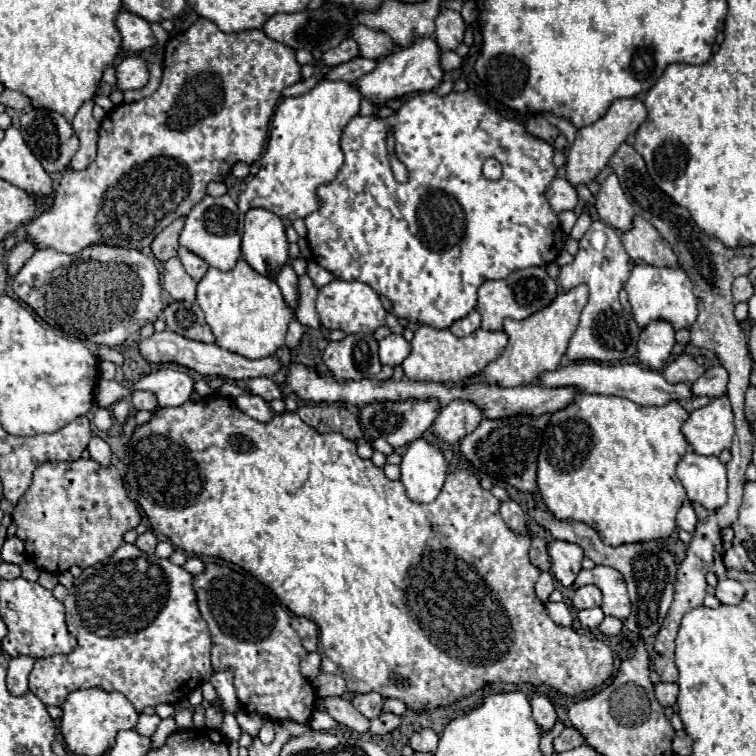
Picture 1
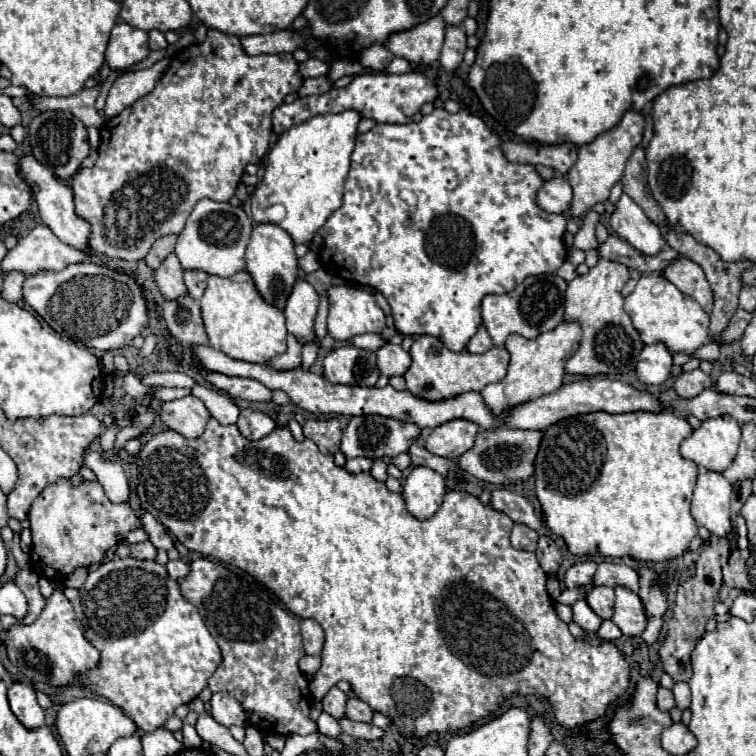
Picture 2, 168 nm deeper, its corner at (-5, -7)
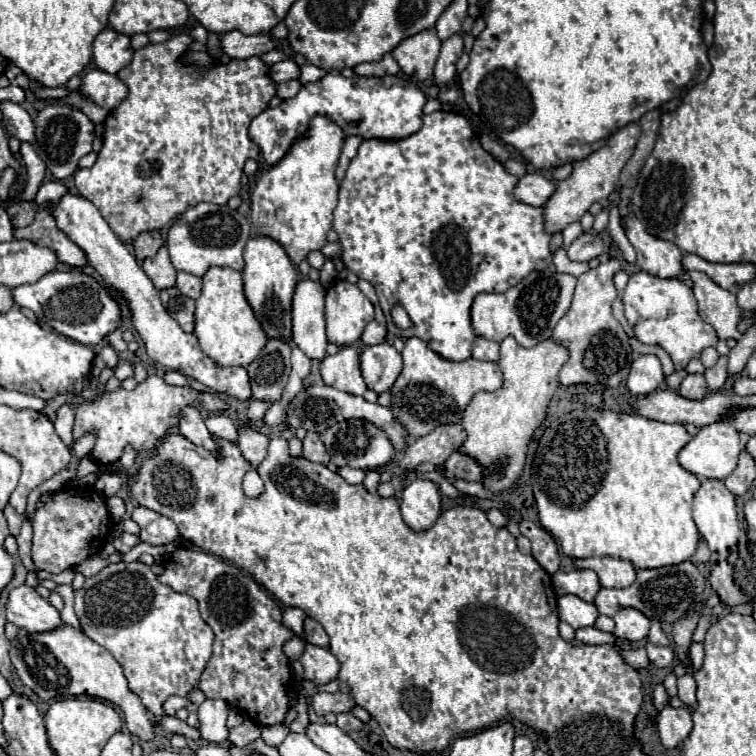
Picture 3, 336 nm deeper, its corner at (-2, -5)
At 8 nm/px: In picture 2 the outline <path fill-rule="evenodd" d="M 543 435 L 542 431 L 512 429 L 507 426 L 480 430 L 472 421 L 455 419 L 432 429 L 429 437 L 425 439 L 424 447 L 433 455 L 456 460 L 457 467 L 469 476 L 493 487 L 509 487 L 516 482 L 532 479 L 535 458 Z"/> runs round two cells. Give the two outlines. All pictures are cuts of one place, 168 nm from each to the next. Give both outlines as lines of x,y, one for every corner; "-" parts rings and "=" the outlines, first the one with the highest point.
466,419
448,421
432,429
425,439
425,449
433,455
458,460
473,447
476,435
480,431
478,425
=
499,426
492,430
480,430
473,447
457,460
457,467
469,476
491,484
493,487
509,487
516,482
531,480
534,472
535,458
544,432
538,430
512,429

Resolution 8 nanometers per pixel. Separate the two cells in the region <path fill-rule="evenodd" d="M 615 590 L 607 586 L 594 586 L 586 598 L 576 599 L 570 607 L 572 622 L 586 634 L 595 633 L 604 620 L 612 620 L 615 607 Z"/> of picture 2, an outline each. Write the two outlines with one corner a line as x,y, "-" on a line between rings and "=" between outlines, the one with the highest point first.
607,586
592,587
590,594
587,594
586,597
589,607
604,620
612,620
616,605
615,599
614,588
=
586,598
576,599
571,606
572,622
577,623
586,634
595,633
604,619
601,619
591,607
589,607

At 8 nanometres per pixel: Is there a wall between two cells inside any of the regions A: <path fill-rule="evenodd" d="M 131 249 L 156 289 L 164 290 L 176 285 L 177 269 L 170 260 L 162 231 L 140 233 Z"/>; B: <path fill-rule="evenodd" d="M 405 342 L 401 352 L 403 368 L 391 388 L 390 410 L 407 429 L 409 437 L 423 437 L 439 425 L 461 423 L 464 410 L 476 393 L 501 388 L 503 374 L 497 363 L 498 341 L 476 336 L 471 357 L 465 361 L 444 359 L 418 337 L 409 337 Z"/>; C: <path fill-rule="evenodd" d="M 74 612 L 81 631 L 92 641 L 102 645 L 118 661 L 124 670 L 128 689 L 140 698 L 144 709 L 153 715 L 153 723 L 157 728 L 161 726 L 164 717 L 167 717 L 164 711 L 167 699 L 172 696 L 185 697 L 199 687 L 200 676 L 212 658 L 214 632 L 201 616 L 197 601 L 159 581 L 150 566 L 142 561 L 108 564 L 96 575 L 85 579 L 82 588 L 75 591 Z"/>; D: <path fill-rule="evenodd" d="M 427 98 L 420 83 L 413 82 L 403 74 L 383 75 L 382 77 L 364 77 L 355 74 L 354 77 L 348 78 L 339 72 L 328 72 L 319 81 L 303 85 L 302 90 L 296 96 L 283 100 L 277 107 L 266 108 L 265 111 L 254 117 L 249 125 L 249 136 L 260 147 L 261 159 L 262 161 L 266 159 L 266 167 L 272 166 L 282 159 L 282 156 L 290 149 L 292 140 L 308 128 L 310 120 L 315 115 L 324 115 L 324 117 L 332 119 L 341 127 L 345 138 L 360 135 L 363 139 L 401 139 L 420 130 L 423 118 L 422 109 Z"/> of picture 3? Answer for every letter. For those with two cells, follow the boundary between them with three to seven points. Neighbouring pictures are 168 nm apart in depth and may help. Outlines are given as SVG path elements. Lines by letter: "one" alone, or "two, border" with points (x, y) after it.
A: two, border (164, 246), (152, 256), (140, 263)
B: two, border (471, 357), (484, 360), (496, 362)
C: one
D: one

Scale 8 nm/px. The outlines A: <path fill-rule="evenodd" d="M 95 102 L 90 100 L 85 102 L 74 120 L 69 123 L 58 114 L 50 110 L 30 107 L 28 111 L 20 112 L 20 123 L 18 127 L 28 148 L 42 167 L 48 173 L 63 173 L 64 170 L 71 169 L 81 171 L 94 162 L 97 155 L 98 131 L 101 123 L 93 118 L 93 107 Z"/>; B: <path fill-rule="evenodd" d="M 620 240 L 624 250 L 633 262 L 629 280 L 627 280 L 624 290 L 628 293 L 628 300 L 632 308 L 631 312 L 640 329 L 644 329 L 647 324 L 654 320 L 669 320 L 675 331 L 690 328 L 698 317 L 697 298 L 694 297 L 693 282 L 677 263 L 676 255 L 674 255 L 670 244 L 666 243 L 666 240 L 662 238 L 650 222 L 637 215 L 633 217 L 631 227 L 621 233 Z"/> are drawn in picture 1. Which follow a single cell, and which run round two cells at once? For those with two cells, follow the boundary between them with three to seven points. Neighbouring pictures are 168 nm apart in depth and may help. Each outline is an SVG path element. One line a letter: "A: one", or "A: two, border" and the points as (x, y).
A: two, border (71, 123), (78, 146), (71, 157), (68, 165), (69, 168)
B: two, border (677, 263), (675, 266), (656, 266), (644, 262), (633, 264)

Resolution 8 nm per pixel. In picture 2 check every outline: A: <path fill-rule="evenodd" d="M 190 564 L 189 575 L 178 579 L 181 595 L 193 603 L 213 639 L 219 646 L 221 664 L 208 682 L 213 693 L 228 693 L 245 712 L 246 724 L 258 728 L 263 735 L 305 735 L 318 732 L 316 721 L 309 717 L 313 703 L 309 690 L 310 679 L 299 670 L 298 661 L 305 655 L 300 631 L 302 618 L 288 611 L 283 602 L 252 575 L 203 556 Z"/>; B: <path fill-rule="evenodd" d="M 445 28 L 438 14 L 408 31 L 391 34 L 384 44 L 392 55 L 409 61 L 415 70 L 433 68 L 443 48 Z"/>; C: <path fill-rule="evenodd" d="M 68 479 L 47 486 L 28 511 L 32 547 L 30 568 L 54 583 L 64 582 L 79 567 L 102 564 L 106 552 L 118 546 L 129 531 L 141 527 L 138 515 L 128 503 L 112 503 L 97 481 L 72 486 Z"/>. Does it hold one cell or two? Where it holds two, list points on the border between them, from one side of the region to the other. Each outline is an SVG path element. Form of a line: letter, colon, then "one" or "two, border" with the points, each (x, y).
A: one
B: one
C: one

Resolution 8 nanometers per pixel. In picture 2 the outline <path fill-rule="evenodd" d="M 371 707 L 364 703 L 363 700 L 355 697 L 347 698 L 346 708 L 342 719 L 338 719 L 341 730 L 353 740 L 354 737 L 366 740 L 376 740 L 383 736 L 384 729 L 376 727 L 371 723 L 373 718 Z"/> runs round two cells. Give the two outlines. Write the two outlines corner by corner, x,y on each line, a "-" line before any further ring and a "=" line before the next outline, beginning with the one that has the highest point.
355,697
347,698
346,708
344,708
344,715
347,719
357,722
370,723
373,718
373,711
371,707
364,703
363,700
=
347,717
338,719
338,722
339,726
341,726
342,732
350,736
351,740
353,740
354,737
357,737
357,739
362,739
361,742
366,740
376,740
381,738
384,734
384,729
376,727
371,722
365,723
351,721
351,719
347,719

